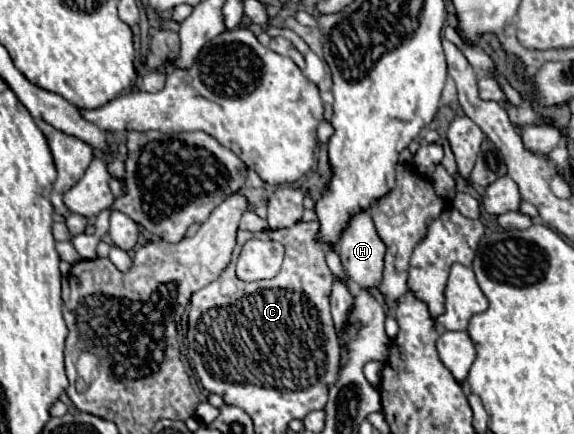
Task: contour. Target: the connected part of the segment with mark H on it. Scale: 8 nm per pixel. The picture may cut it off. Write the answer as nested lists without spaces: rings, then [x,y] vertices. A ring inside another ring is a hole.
[[[359,212],[339,240],[339,252],[347,276],[363,290],[377,288],[383,272],[385,244],[377,236],[371,216]]]

